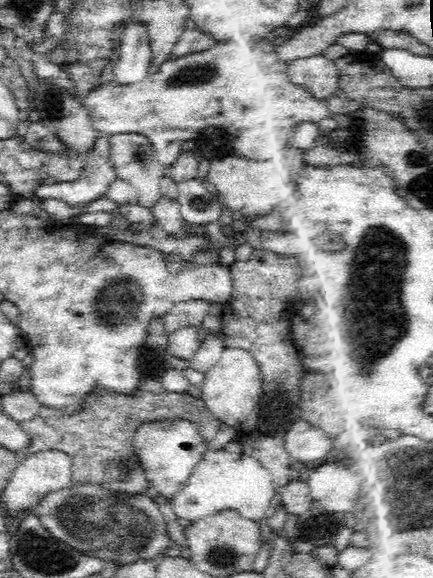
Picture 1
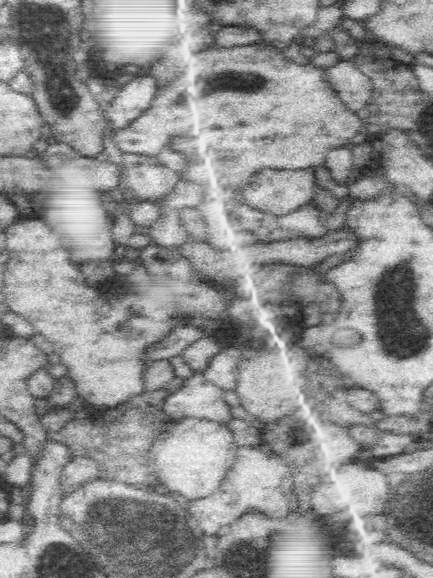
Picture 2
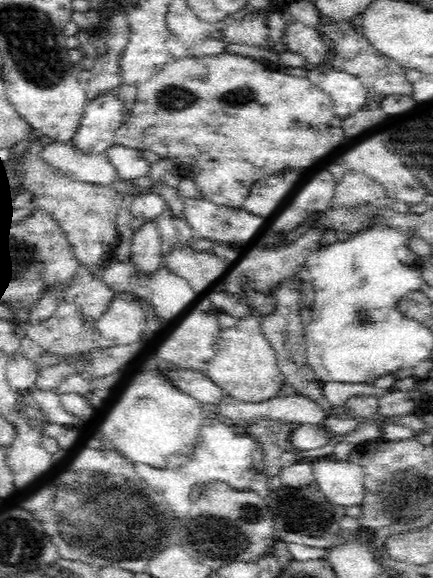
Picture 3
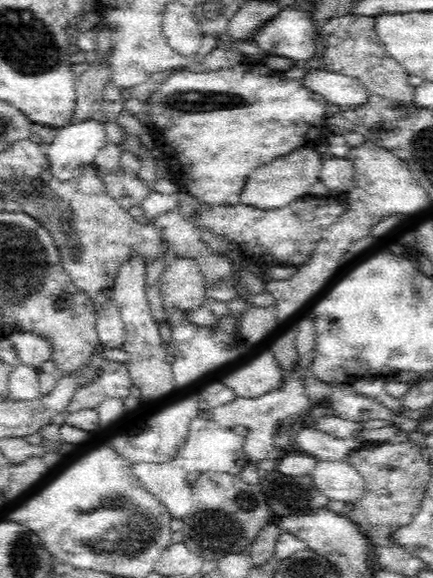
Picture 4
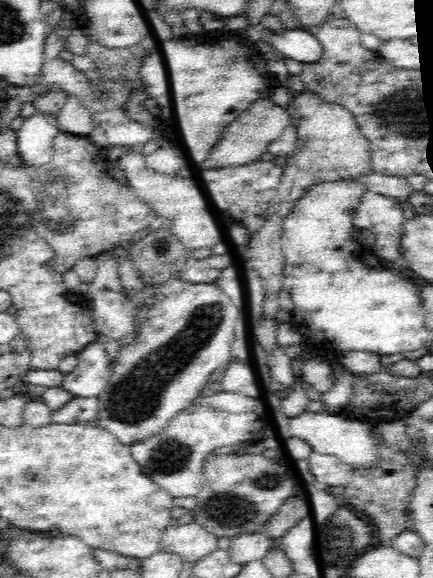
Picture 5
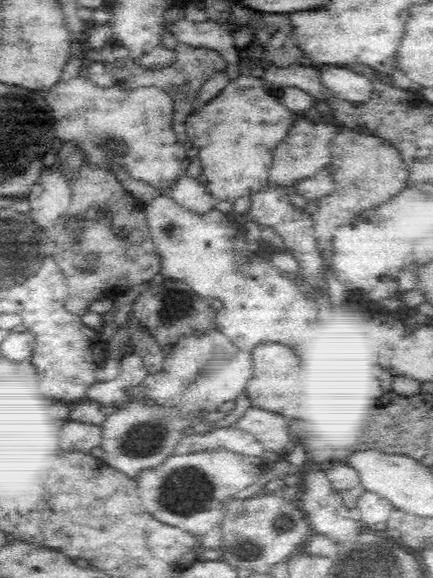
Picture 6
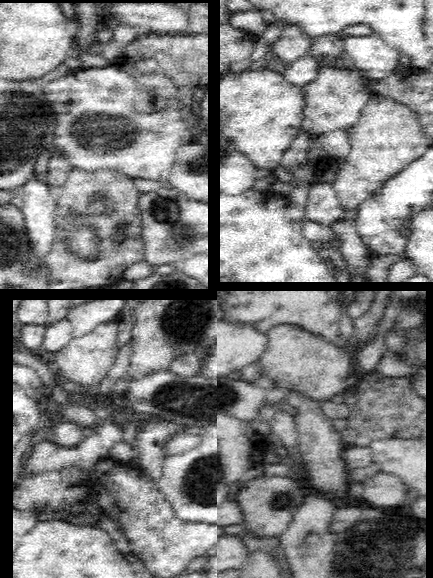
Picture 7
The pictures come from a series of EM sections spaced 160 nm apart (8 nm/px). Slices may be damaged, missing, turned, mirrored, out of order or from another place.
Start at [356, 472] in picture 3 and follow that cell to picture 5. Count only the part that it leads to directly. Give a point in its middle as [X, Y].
[327, 469]

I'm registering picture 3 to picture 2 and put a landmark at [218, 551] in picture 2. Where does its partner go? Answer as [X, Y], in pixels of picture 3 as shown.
[182, 526]

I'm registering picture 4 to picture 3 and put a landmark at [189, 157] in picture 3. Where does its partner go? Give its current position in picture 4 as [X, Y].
[187, 155]

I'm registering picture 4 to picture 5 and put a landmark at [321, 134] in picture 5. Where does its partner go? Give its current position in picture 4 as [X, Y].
[375, 178]

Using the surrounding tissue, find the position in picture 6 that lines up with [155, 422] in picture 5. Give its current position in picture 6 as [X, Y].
[168, 457]

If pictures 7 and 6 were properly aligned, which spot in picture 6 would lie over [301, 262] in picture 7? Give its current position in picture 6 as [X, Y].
[278, 292]

